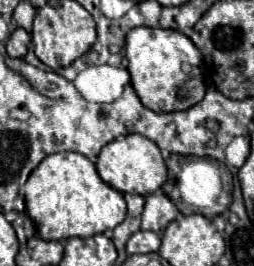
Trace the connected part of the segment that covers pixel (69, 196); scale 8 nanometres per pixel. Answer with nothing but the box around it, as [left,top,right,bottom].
[23,152,127,240]

